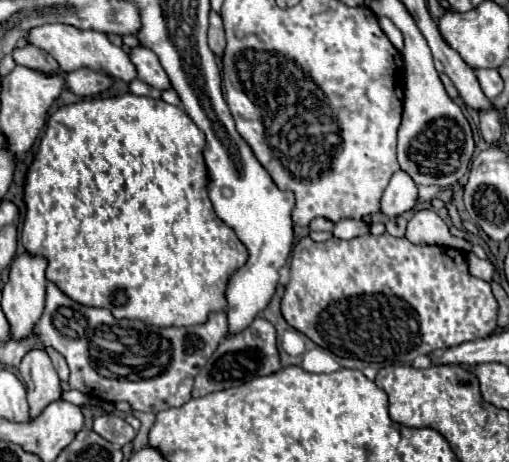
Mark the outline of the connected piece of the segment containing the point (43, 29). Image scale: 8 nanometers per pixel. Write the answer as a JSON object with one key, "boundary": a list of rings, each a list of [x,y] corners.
{"boundary":[[[43,24],[39,28],[31,28],[29,42],[45,52],[49,52],[57,62],[61,72],[73,72],[79,68],[91,68],[97,72],[105,72],[113,78],[121,78],[123,82],[131,82],[137,78],[137,70],[127,56],[127,52],[115,44],[109,42],[109,38],[103,32],[95,30],[79,30],[69,24]]]}

